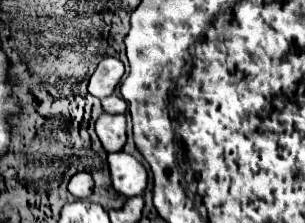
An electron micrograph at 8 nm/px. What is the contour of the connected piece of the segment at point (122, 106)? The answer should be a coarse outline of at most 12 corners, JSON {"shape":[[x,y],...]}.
{"shape":[[112,94],[102,100],[104,112],[126,112],[126,100]]}

